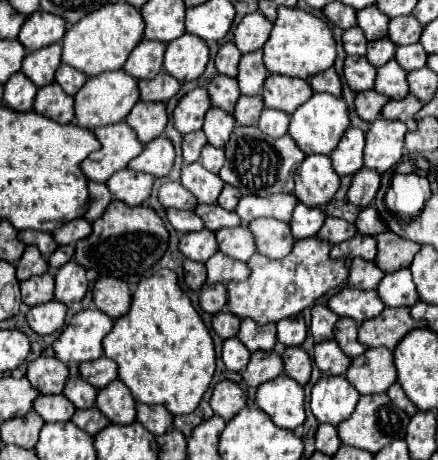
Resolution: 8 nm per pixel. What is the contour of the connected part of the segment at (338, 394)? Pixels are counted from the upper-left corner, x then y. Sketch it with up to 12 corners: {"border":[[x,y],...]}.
{"border":[[322,376],[310,394],[320,424],[350,418],[360,394],[342,376]]}

